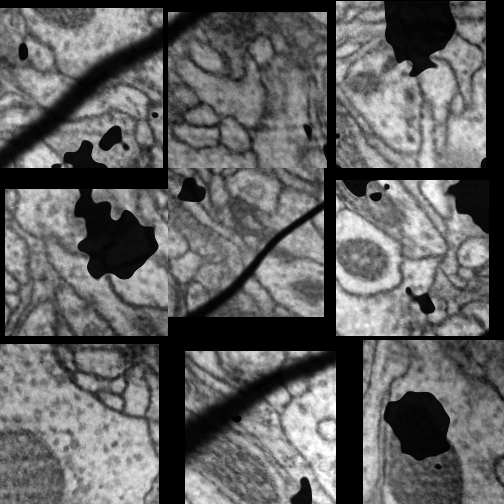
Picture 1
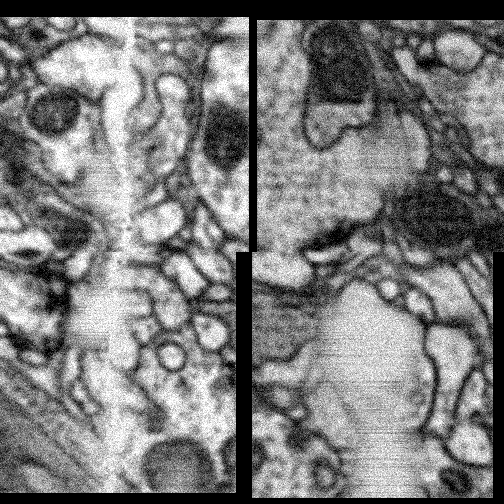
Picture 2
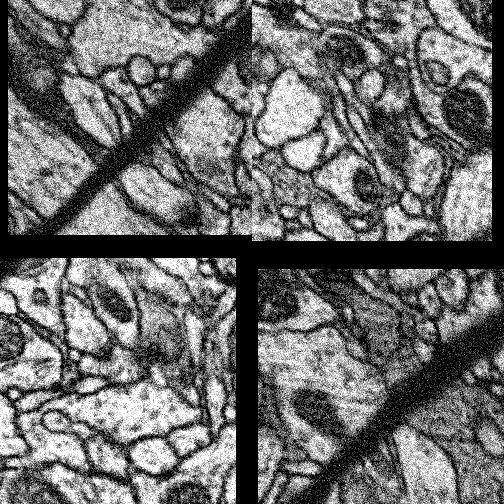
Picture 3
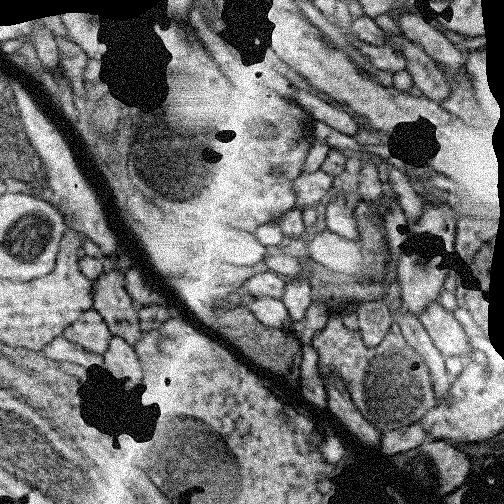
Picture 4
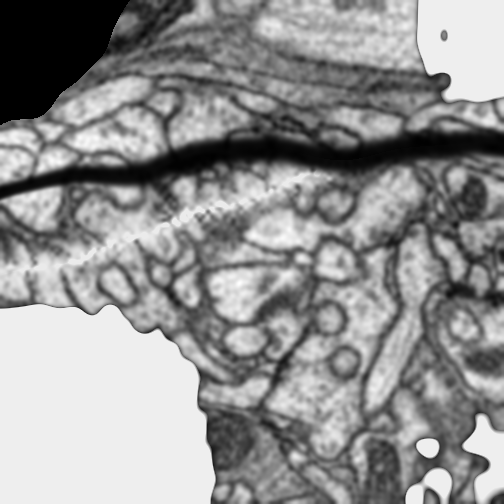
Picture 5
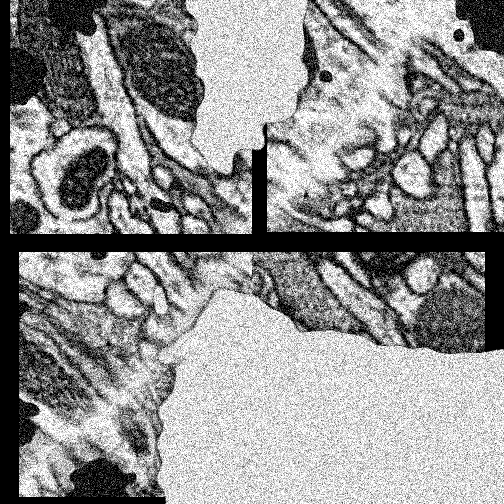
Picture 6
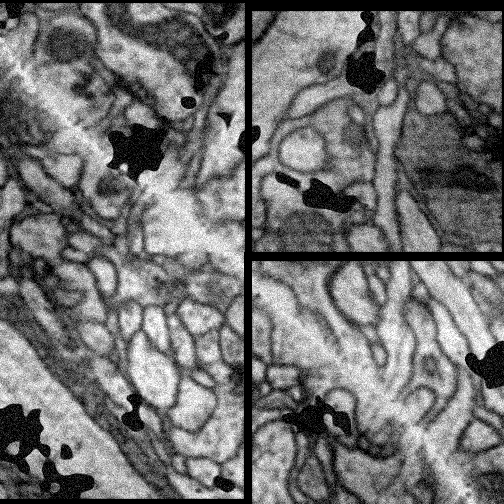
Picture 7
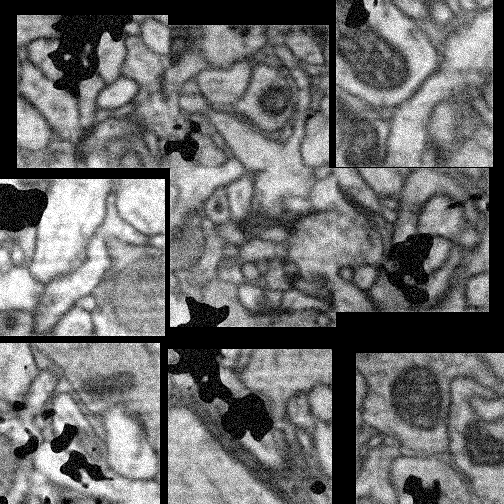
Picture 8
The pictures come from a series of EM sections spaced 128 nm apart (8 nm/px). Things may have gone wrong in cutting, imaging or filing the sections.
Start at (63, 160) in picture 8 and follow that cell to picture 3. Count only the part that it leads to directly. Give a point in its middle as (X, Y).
(162, 158)

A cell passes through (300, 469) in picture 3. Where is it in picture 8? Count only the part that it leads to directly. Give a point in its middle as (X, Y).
(159, 242)

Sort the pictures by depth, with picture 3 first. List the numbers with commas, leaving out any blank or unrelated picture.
3, 8, 7, 5, 2, 1, 4, 6

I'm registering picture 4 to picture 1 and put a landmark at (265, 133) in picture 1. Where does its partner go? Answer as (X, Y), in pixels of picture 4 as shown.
(405, 311)

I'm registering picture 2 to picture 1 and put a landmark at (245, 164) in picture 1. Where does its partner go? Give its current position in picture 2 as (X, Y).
(421, 330)

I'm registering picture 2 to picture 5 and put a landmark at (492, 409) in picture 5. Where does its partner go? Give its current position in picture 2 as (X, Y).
(196, 67)

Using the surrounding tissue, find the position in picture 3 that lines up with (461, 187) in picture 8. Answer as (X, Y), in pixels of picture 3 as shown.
(151, 343)

